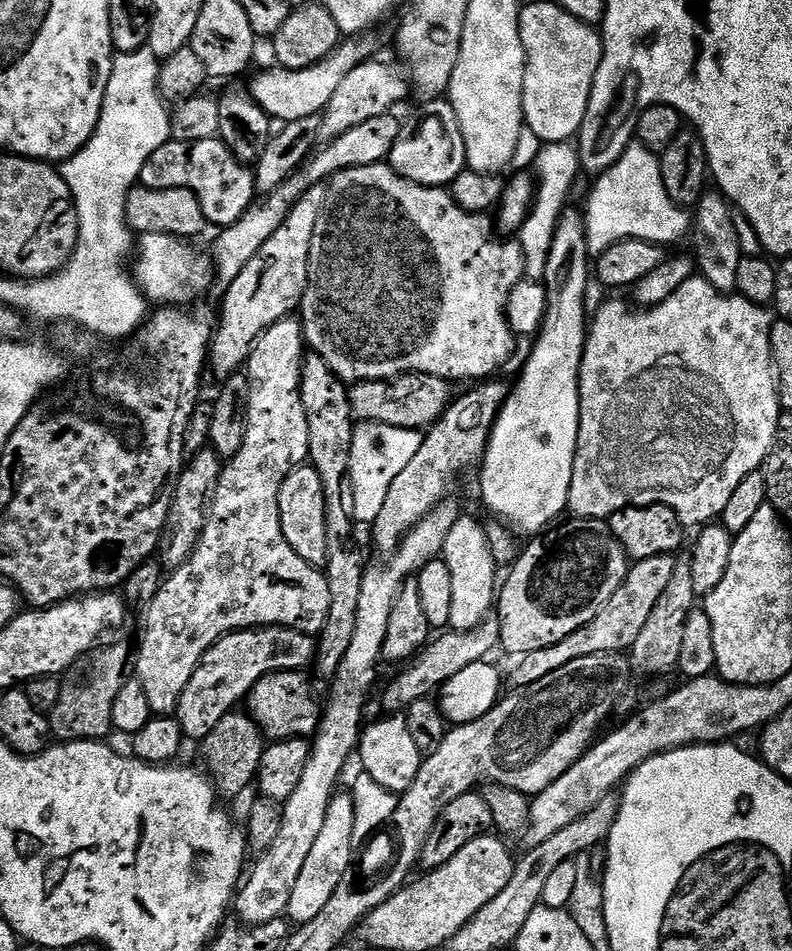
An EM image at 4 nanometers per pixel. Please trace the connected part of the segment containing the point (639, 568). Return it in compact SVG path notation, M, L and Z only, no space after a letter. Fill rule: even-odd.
M675 555L655 556L645 560L635 561L628 569L628 577L618 586L618 594L602 606L602 614L594 618L594 622L586 622L574 634L562 638L562 642L554 642L554 646L546 646L537 652L529 652L527 656L519 661L520 664L513 674L513 685L516 688L525 688L542 678L546 674L554 674L566 662L574 662L574 658L590 658L590 654L606 654L607 652L627 653L634 646L638 634L642 634L642 626L650 619L650 610L658 606L658 598L666 594L666 586L670 578L674 578L678 560Z

